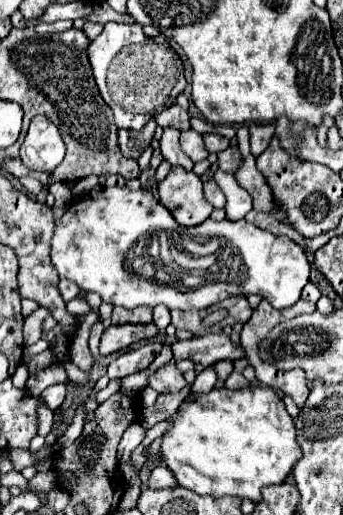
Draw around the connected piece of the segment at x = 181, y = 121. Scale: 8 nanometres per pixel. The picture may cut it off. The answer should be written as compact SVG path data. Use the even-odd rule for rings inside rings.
M172 104L170 108L166 108L164 112L160 112L156 116L156 122L158 126L162 128L176 128L180 132L184 130L190 130L190 116L186 110L182 110L178 104Z

